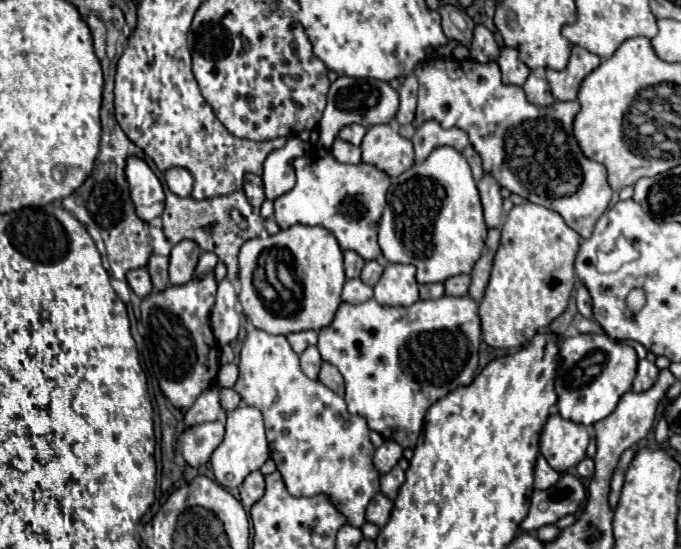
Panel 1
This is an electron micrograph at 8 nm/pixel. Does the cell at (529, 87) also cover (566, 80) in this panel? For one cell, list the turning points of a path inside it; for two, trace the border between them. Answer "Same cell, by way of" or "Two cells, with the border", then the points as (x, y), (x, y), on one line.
Two cells, with the border (545, 77), (547, 78), (547, 81), (550, 83), (552, 94), (554, 95), (554, 98), (557, 99), (557, 101)

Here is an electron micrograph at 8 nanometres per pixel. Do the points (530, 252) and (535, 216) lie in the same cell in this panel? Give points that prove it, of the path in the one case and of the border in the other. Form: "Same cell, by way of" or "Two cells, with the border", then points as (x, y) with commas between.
Same cell, by way of (536, 230)

